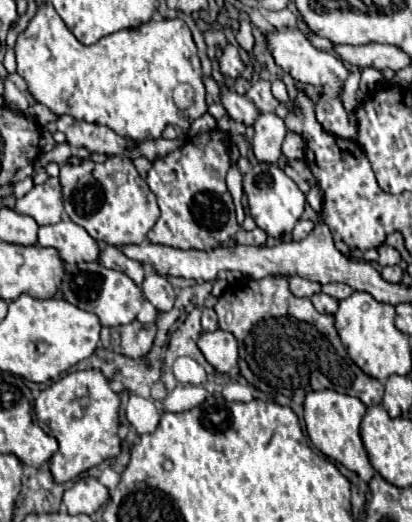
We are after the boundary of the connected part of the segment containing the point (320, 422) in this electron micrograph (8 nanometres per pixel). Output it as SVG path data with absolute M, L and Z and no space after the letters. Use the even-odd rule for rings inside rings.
M319 390L319 392L309 392L303 402L303 418L305 418L305 428L311 438L311 442L331 460L341 462L345 468L353 470L359 474L361 480L369 482L375 476L375 468L369 462L369 456L363 448L361 436L359 436L359 424L363 420L363 414L367 406L347 394L339 394L335 390Z

